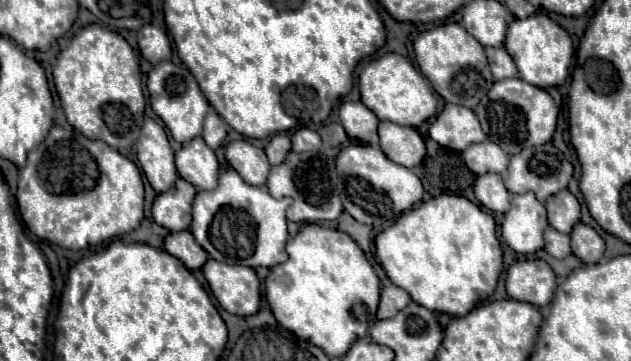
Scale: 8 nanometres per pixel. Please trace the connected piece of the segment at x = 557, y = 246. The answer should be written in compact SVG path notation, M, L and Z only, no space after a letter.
M547 229L545 231L545 251L549 255L553 255L555 259L563 259L571 253L571 247L569 247L569 235L563 235L555 229Z

